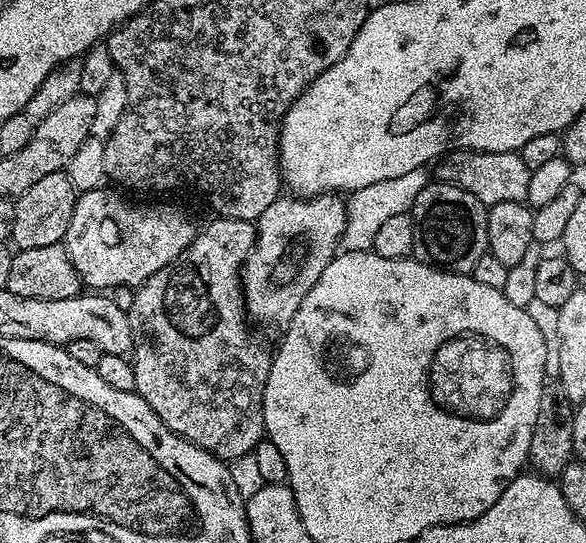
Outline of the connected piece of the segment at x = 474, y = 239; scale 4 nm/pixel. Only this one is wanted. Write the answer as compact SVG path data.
M428 182L420 194L416 194L416 202L412 209L414 217L414 254L413 259L432 268L440 268L444 272L473 273L476 262L488 250L488 222L486 221L487 205L480 203L468 190L460 190L451 184Z

